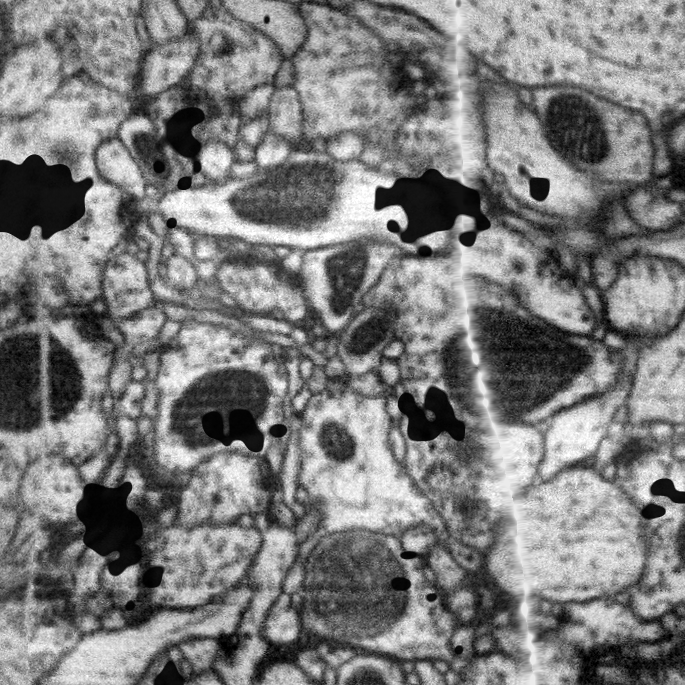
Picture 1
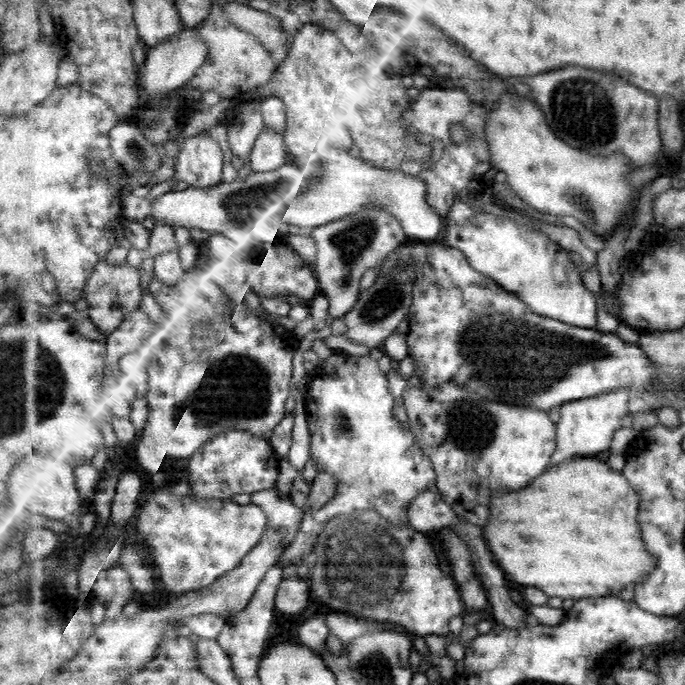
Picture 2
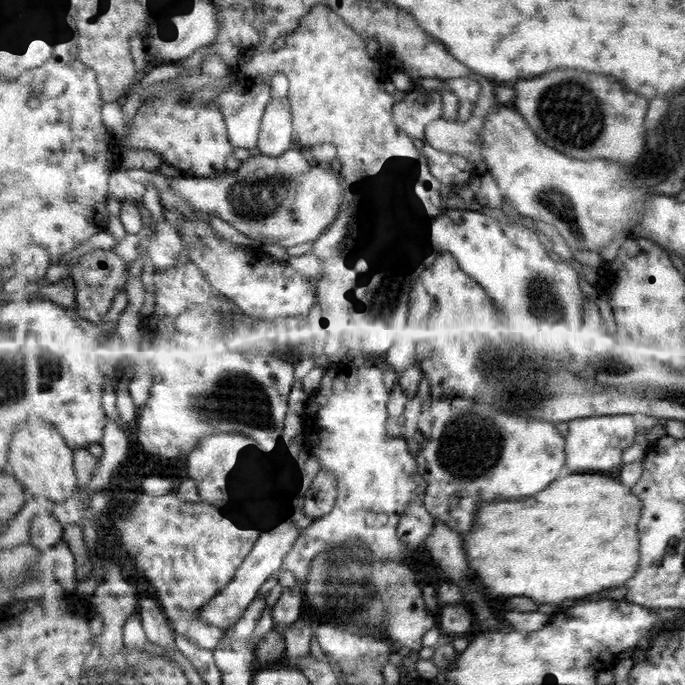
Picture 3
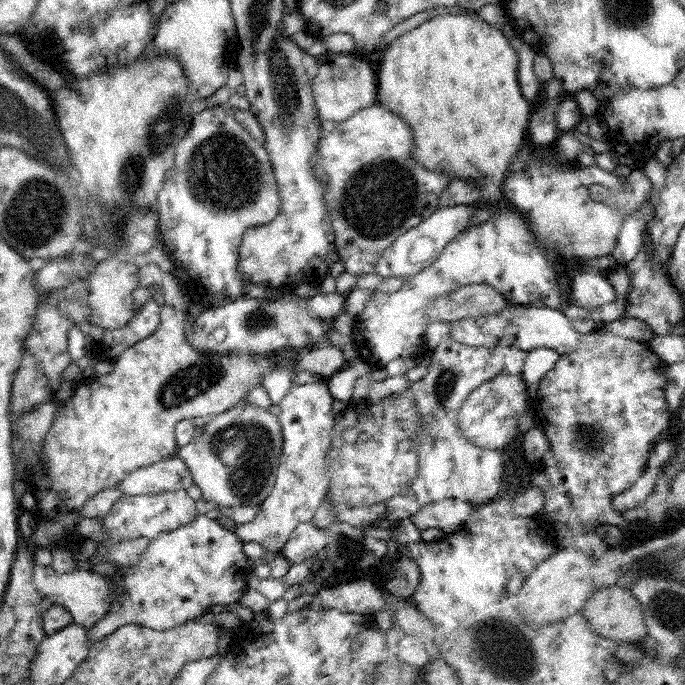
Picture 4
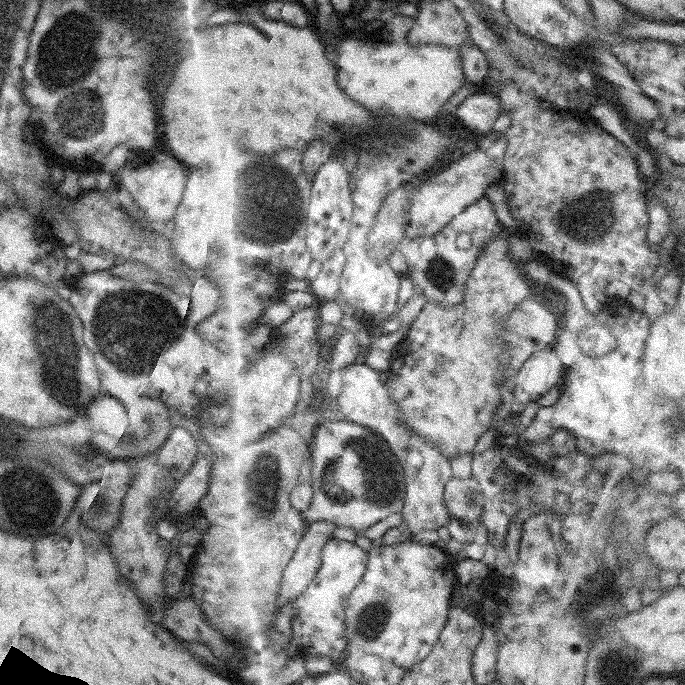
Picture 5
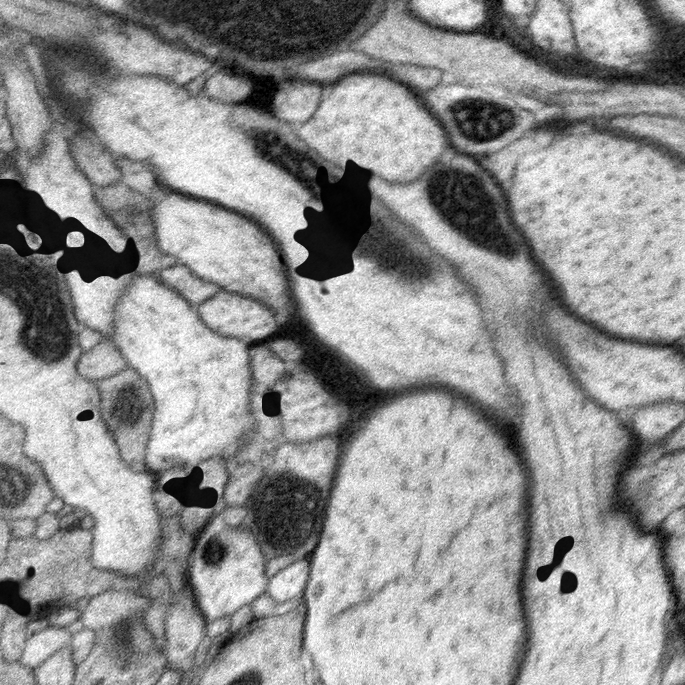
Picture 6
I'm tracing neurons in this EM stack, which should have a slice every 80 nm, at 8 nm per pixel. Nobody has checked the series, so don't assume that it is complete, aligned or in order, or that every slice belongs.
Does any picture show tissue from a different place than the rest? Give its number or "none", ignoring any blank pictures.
6

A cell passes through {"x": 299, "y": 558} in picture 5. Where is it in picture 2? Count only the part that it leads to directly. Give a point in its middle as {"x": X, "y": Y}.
{"x": 269, "y": 153}

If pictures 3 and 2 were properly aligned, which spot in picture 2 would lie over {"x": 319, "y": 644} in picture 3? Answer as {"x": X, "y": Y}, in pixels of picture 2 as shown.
{"x": 334, "y": 627}

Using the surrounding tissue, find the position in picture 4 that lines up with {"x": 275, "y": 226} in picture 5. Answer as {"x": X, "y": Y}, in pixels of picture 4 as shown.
{"x": 365, "y": 222}

